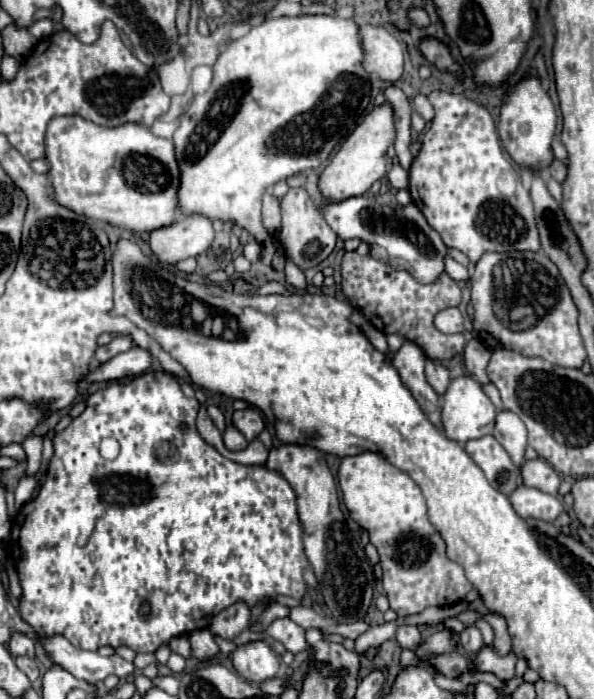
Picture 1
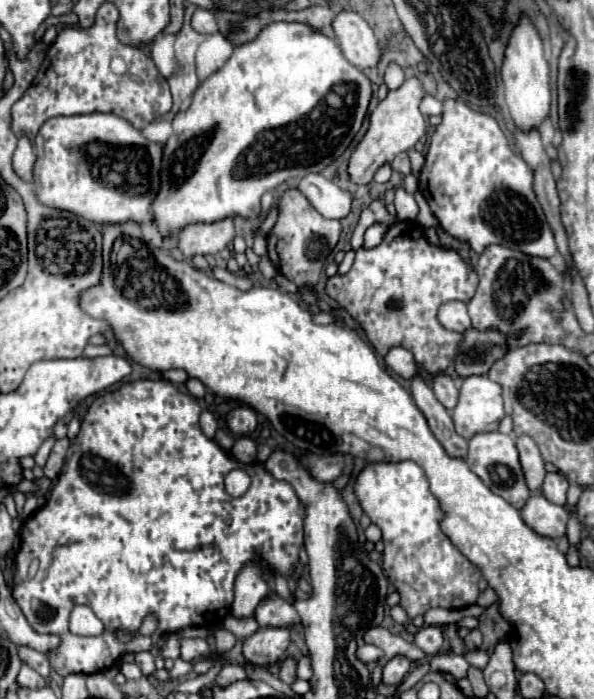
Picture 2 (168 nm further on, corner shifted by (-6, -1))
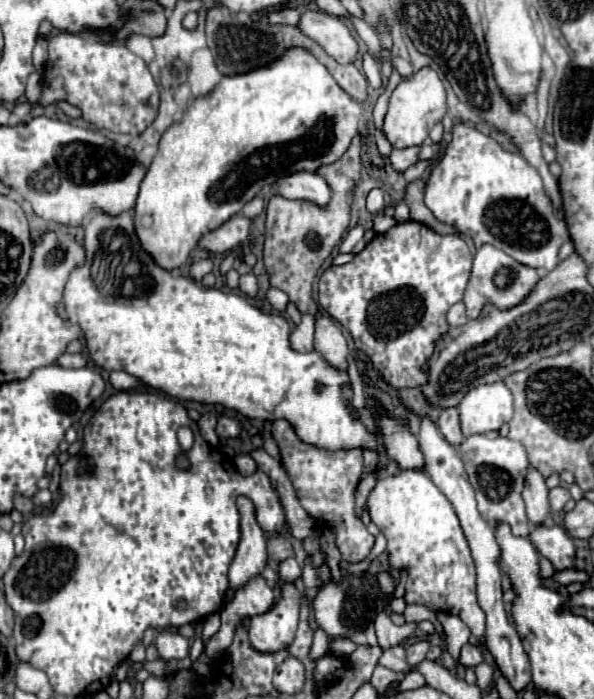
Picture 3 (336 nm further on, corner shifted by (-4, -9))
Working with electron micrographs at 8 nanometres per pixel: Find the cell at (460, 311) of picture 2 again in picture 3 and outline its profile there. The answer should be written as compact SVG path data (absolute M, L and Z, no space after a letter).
M463 301L455 303L455 305L449 309L449 313L447 313L447 321L449 321L451 327L465 325L465 323L469 321L469 319L467 319L467 313L465 313L465 305L463 305Z

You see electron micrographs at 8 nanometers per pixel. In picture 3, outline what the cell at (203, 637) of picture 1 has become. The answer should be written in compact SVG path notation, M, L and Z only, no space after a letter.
M159 633L155 639L155 647L159 651L159 655L167 661L171 659L183 659L189 653L189 643L185 637L181 637L179 633Z

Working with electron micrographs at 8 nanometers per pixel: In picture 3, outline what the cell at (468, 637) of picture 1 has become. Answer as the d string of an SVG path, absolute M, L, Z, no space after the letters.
M463 645L463 649L461 649L461 657L459 657L459 661L465 665L465 667L477 667L479 663L483 663L483 655L481 655L481 651L475 647L475 645Z

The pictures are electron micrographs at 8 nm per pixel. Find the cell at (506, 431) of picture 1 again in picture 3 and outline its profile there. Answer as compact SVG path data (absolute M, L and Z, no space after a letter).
M529 469L525 489L523 489L523 499L527 507L527 517L533 525L543 525L549 521L549 499L547 499L547 485L543 475L537 469Z

